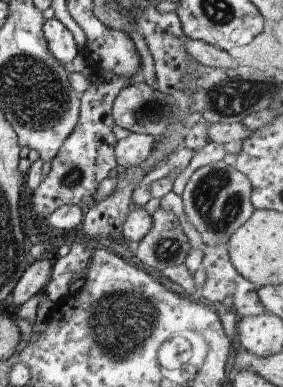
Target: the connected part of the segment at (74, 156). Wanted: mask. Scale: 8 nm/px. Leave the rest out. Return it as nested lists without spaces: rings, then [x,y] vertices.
[[[114,76],[111,81],[92,84],[89,90],[80,95],[79,122],[59,154],[53,158],[51,171],[30,196],[32,209],[39,218],[47,218],[65,205],[90,209],[96,203],[95,192],[99,188],[99,182],[110,176],[118,165],[115,158],[118,139],[113,132],[116,122],[113,120],[112,106],[119,92],[131,83],[131,78]]]

